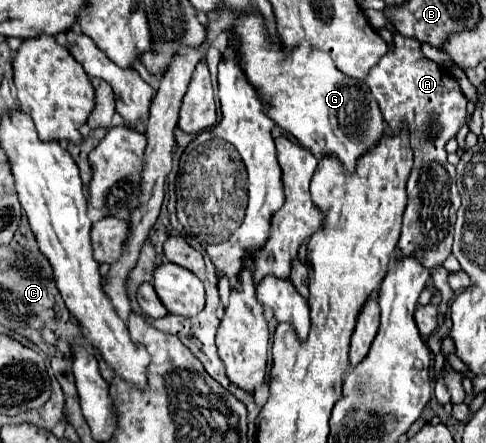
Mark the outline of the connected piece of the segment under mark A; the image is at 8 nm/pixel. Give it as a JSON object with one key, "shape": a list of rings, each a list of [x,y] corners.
{"shape":[[[394,33],[394,51],[388,51],[368,73],[366,77],[368,87],[372,89],[372,95],[378,99],[380,109],[384,113],[386,125],[392,131],[400,131],[402,125],[408,127],[410,145],[414,149],[414,167],[408,179],[408,205],[402,219],[402,233],[398,239],[398,251],[396,257],[408,257],[414,255],[428,271],[442,265],[446,257],[452,253],[452,225],[456,223],[456,211],[460,207],[460,193],[456,187],[456,169],[446,161],[446,143],[450,137],[458,133],[458,129],[466,123],[466,97],[462,95],[458,83],[434,61],[426,59],[420,51],[420,41],[412,37],[402,37]]]}

